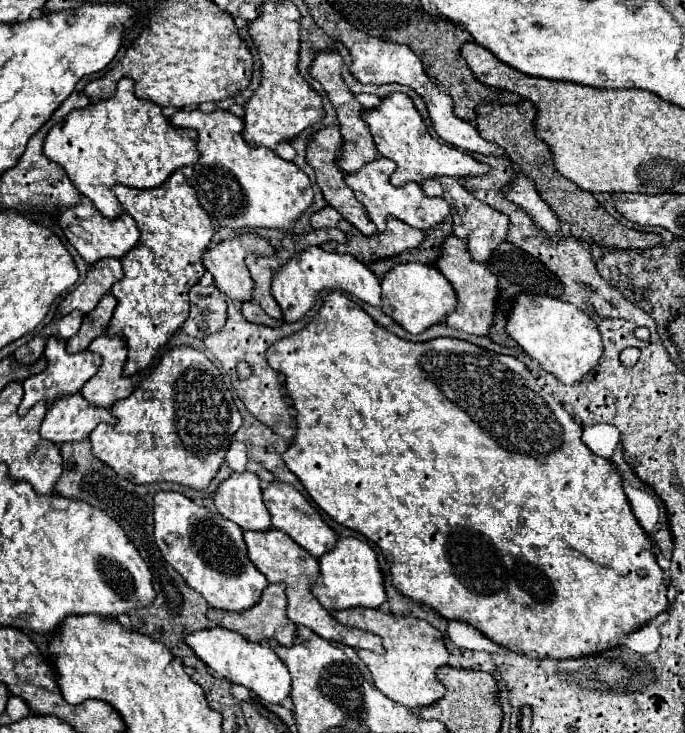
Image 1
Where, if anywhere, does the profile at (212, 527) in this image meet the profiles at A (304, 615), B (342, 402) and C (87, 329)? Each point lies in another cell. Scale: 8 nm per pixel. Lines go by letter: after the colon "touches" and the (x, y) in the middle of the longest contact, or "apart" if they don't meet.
A: touches (251, 560)
B: apart
C: apart

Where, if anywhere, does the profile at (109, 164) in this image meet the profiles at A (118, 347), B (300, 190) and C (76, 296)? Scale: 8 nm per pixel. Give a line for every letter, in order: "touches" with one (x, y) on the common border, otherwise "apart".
A: apart
B: touches (196, 137)
C: apart

